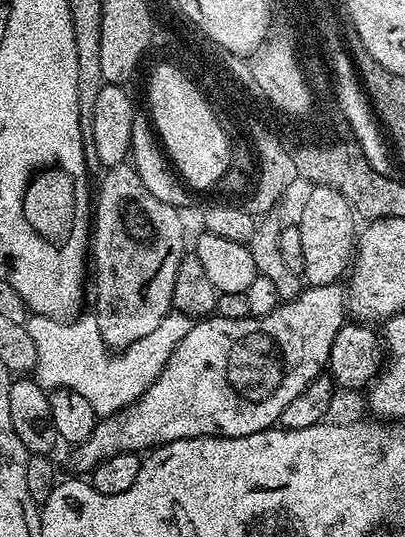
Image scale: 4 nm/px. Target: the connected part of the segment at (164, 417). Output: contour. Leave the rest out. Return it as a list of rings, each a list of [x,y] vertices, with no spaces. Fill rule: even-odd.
[[[340,284],[334,286],[308,286],[307,288],[301,289],[300,295],[298,295],[297,298],[277,306],[274,312],[270,312],[261,318],[249,316],[244,319],[226,319],[219,316],[209,316],[193,321],[190,332],[186,332],[186,336],[180,341],[178,348],[174,348],[170,360],[166,360],[160,377],[154,380],[154,384],[150,384],[150,388],[146,388],[144,394],[141,394],[139,398],[125,406],[124,409],[117,410],[116,413],[111,416],[101,417],[99,421],[97,421],[94,432],[90,432],[88,439],[79,443],[79,445],[73,449],[76,450],[72,454],[73,464],[76,465],[78,469],[84,470],[84,472],[91,472],[102,460],[106,460],[115,454],[144,452],[149,448],[162,446],[166,442],[182,440],[183,438],[241,438],[242,436],[250,436],[254,432],[262,432],[263,430],[275,427],[280,421],[286,404],[290,404],[290,400],[294,400],[294,396],[298,396],[298,392],[302,392],[306,389],[315,378],[321,377],[322,371],[328,364],[330,344],[334,344],[334,336],[338,336],[338,332],[344,327],[345,321],[346,290],[345,287]]]

